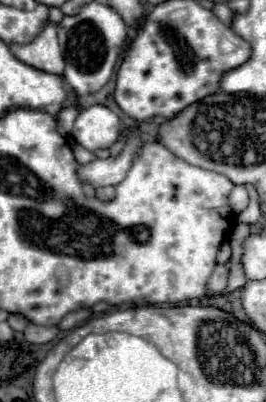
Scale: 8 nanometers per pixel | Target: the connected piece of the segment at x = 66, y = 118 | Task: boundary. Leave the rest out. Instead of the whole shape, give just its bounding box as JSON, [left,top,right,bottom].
[56,105,78,137]

